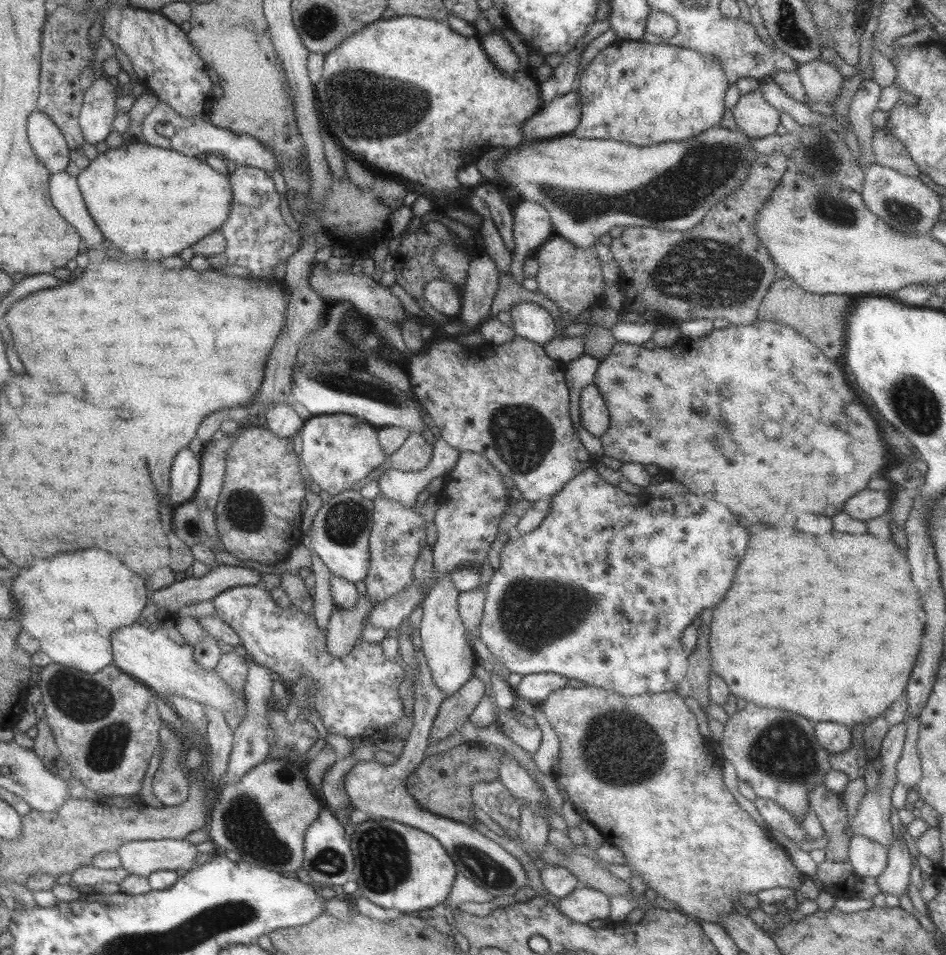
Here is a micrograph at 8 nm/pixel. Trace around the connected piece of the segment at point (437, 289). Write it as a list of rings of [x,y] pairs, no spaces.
[[[434,279],[423,286],[422,299],[431,308],[444,316],[455,319],[460,311],[460,296],[456,288],[440,279]]]

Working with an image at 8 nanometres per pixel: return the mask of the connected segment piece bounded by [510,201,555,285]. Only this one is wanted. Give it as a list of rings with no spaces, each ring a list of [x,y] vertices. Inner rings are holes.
[[[522,201],[513,212],[513,241],[515,248],[510,255],[511,278],[518,285],[524,280],[522,272],[523,260],[536,248],[549,239],[553,230],[548,212],[540,205],[531,201]]]

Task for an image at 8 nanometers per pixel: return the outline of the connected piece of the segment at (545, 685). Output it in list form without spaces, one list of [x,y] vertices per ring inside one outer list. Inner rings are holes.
[[[552,672],[522,675],[521,681],[513,688],[513,696],[536,705],[543,702],[553,690],[565,686],[567,679],[565,676],[559,676]]]

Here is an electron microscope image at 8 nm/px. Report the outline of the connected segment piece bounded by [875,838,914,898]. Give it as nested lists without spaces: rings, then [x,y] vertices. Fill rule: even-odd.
[[[903,838],[893,839],[891,845],[887,847],[885,868],[875,878],[882,893],[900,897],[909,886],[909,870],[913,865],[913,858],[909,855]]]

